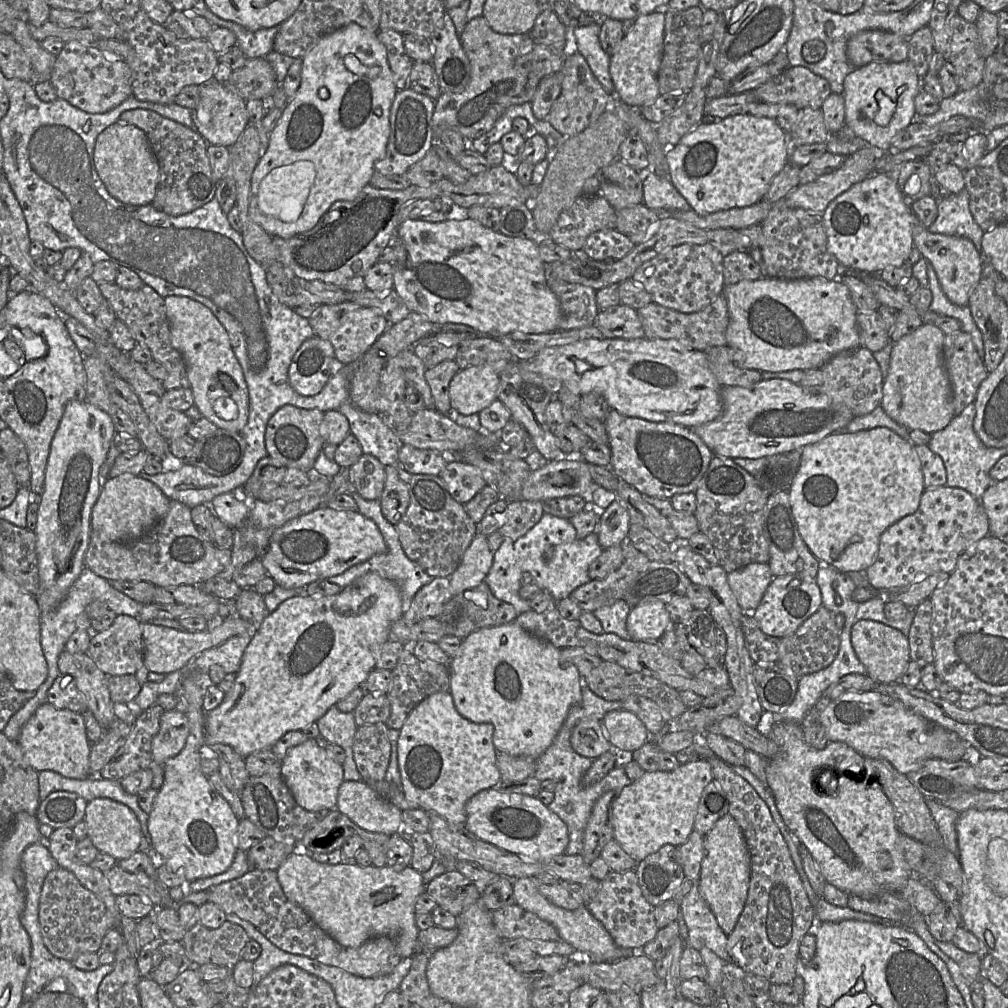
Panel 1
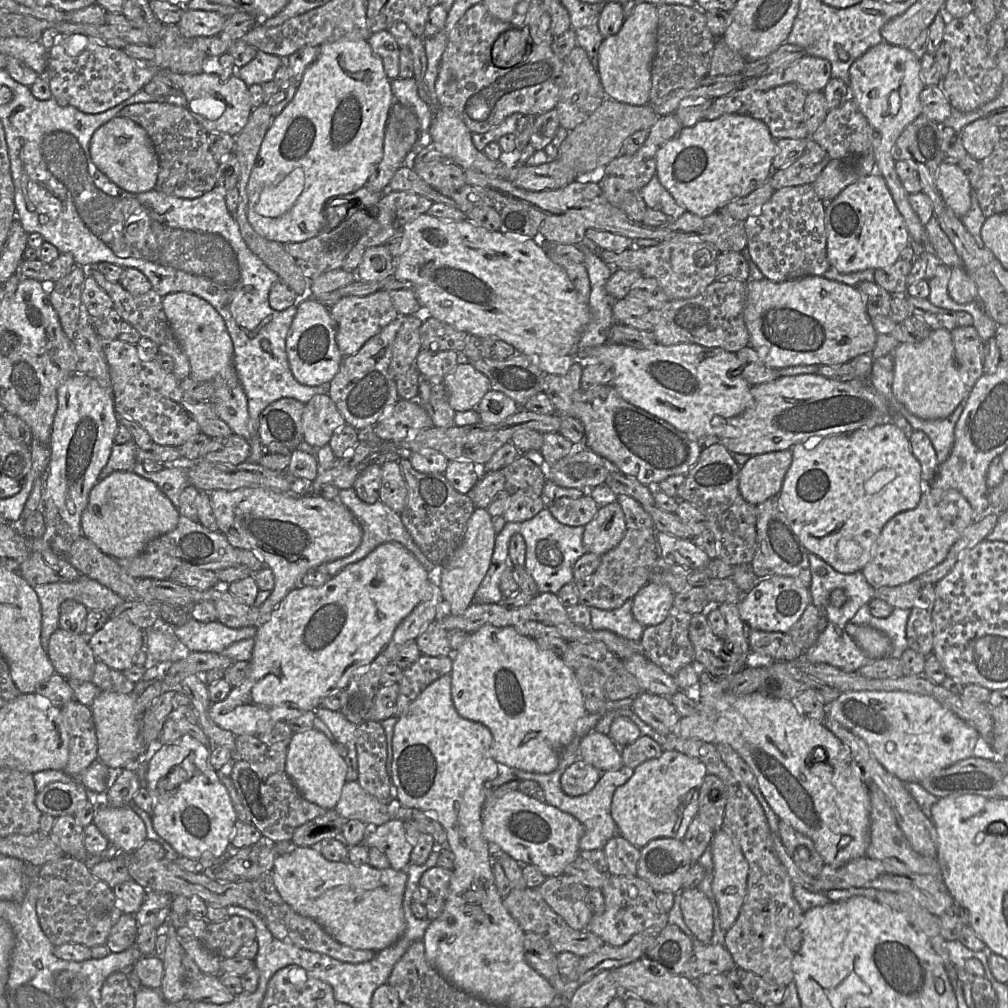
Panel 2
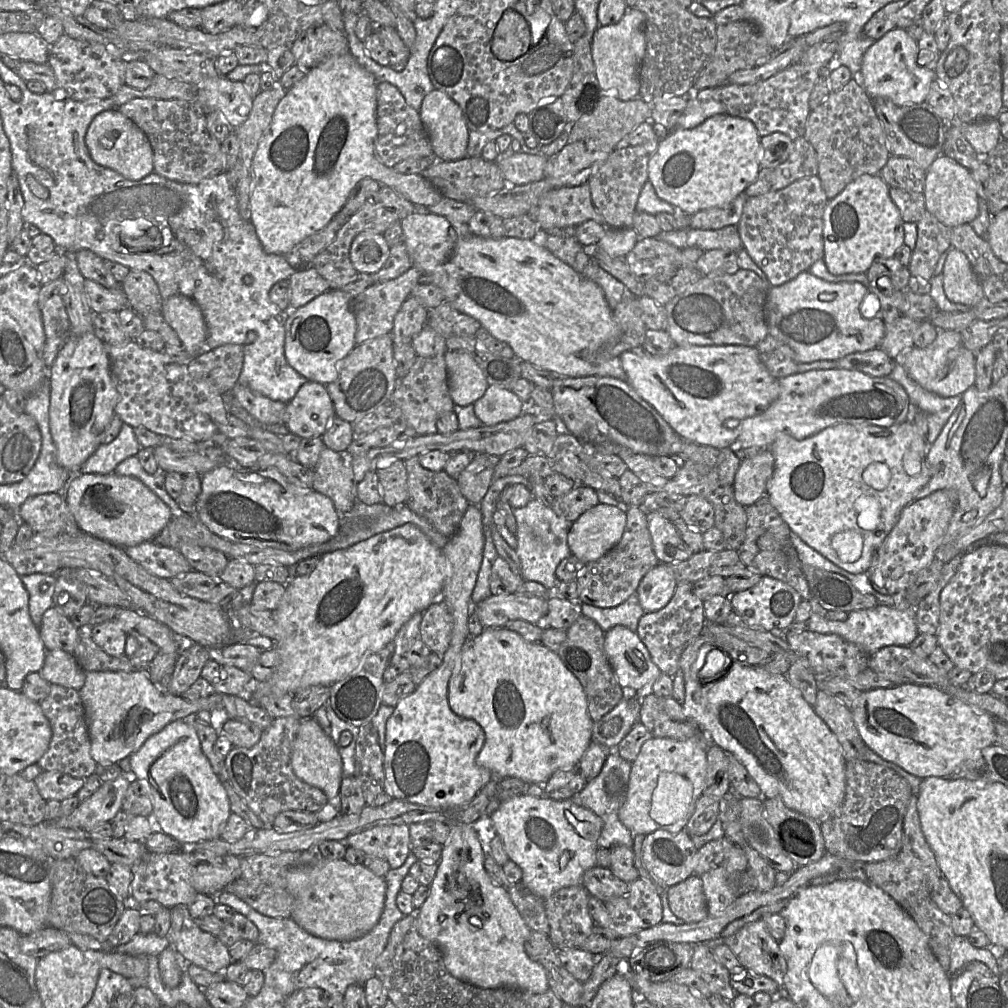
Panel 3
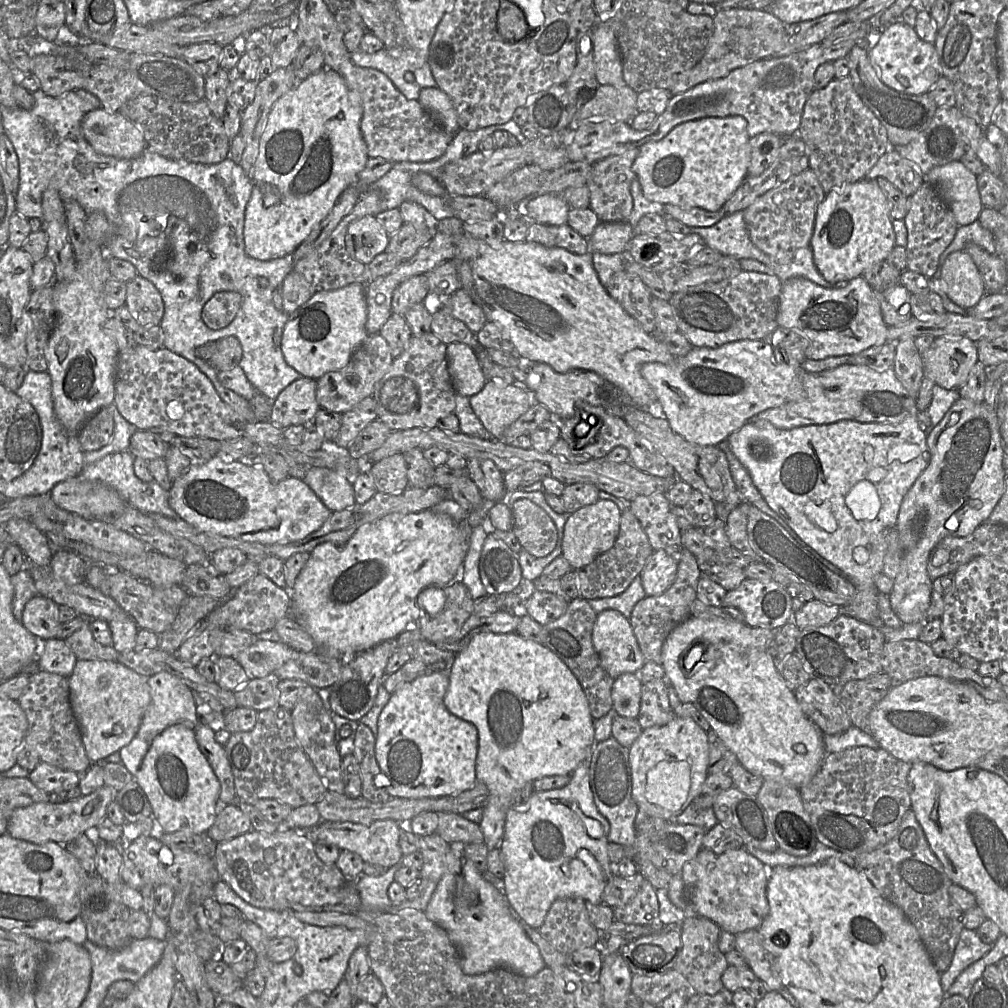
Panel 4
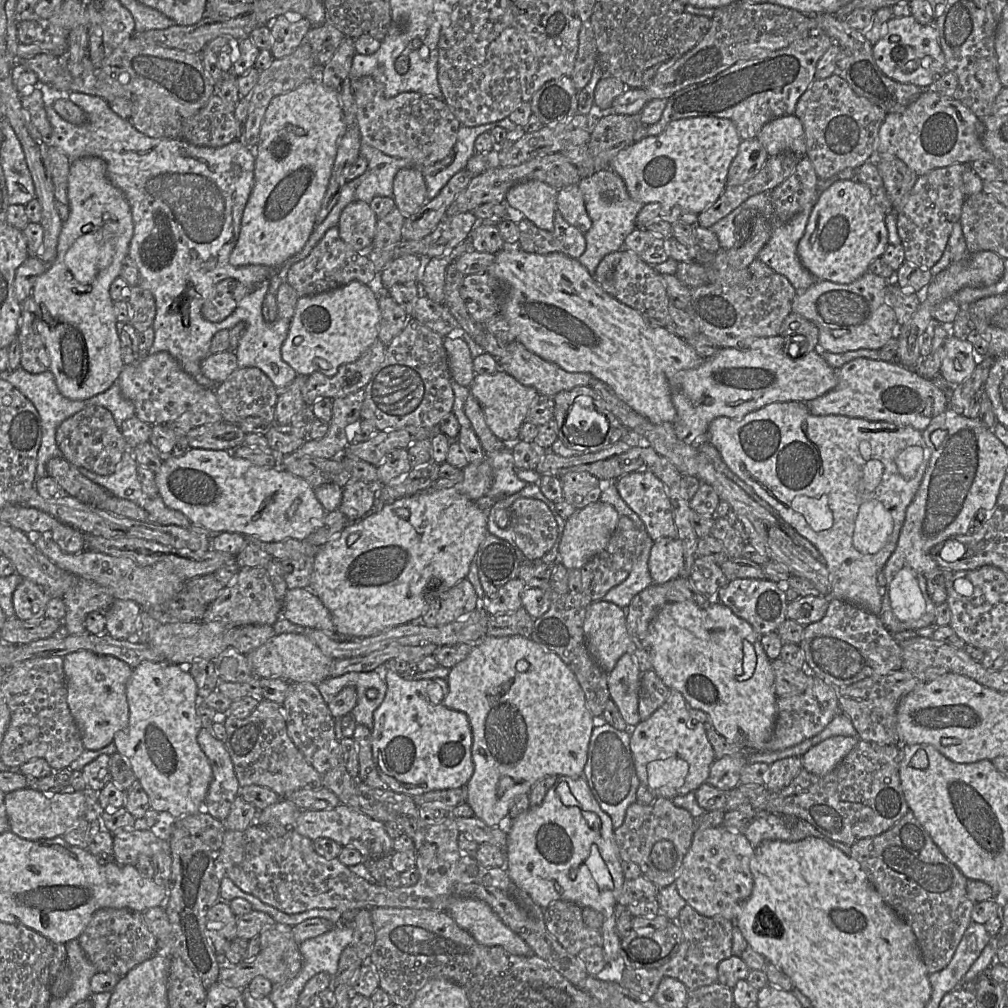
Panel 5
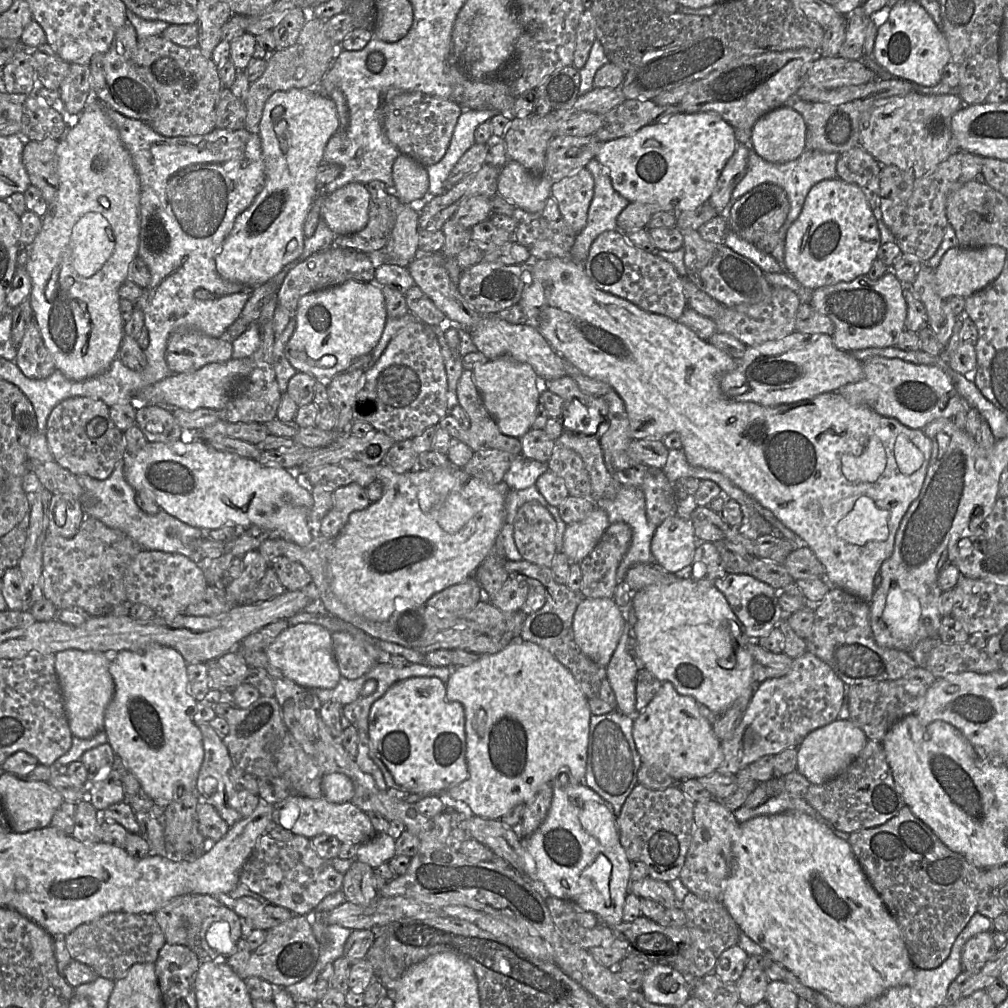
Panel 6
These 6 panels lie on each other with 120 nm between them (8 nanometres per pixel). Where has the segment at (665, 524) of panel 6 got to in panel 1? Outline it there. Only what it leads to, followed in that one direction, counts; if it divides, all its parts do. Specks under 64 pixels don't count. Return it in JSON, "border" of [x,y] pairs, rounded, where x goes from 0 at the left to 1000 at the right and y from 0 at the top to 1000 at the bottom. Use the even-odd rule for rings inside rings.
{"border":[[[657,596],[635,598],[626,603],[621,622],[625,634],[638,637],[652,637],[665,618],[662,599]]]}

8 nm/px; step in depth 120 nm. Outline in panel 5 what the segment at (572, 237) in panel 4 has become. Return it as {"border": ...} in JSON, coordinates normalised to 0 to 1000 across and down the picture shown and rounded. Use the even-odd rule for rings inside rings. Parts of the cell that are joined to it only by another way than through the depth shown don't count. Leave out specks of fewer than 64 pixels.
{"border":[[[553,207],[550,213],[550,227],[543,229],[534,226],[519,215],[514,221],[516,233],[514,245],[524,251],[559,251],[573,257],[581,247],[579,232],[565,223]]]}

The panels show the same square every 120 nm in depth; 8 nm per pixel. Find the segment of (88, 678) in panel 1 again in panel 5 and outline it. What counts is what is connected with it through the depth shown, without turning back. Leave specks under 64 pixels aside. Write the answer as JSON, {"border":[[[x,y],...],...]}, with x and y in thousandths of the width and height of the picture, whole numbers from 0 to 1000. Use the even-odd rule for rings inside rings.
{"border":[[[23,574],[12,590],[15,612],[21,615],[45,612],[49,593],[36,578]]]}

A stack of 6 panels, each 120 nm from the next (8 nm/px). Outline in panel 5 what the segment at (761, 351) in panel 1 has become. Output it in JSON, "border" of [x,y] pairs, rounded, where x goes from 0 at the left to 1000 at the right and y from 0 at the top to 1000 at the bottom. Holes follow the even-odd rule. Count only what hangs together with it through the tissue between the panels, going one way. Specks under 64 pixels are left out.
{"border":[[[863,270],[842,282],[824,279],[811,279],[802,287],[792,290],[787,301],[787,309],[808,319],[813,326],[812,346],[814,349],[837,350],[852,346],[874,346],[889,334],[891,320],[886,306],[879,299],[879,287],[883,281],[876,275]]]}

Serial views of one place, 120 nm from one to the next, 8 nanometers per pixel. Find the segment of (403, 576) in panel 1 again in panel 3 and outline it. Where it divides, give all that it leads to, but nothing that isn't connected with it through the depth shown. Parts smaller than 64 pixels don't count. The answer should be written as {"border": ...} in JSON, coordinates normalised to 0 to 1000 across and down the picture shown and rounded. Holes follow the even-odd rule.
{"border":[[[353,495],[346,509],[340,512],[345,515],[359,517],[360,520],[346,531],[342,531],[342,526],[340,525],[341,528],[328,539],[317,543],[322,544],[322,547],[304,554],[316,553],[328,547],[345,544],[352,539],[403,519],[413,521],[432,542],[438,546],[446,535],[433,527],[424,516],[415,512],[403,501],[385,502],[380,498],[363,501]]]}

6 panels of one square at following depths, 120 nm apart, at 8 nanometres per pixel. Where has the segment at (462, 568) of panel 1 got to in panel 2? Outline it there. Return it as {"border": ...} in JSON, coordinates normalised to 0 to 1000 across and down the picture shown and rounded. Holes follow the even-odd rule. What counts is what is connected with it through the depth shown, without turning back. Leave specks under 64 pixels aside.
{"border":[[[471,504],[465,514],[460,531],[454,543],[432,568],[440,596],[445,600],[448,610],[457,610],[470,597],[470,590],[479,576],[487,560],[491,542],[492,529],[488,521],[488,513],[483,504]]]}

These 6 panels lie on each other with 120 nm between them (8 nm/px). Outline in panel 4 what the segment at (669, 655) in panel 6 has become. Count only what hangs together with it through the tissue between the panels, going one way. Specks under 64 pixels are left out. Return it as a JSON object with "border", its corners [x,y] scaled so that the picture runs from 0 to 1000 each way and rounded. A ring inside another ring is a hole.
{"border":[[[686,611],[662,632],[656,660],[675,695],[688,698],[737,761],[758,774],[779,774],[793,783],[810,769],[819,750],[817,727],[799,709],[788,686],[772,666],[770,654],[760,647],[760,638],[769,634],[772,625],[746,622],[739,617]],[[694,638],[699,641],[699,648],[696,652],[693,647],[693,655],[682,669],[677,659],[678,653],[687,640],[693,641]]]}

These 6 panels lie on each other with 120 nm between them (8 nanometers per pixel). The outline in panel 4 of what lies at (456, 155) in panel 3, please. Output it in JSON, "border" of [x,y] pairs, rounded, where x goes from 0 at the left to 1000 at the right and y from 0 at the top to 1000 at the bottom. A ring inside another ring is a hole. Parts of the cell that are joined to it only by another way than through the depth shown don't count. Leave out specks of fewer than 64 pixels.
{"border":[[[435,86],[419,88],[416,101],[443,132],[450,135],[456,129],[453,111],[448,100]]]}

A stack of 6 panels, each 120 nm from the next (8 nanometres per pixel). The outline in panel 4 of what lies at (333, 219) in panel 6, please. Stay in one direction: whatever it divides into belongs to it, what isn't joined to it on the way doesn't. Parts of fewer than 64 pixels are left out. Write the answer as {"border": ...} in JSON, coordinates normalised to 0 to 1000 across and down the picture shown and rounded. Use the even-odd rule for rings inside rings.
{"border":[[[364,213],[346,222],[342,235],[343,247],[349,257],[365,263],[384,247],[386,235],[373,215]]]}

